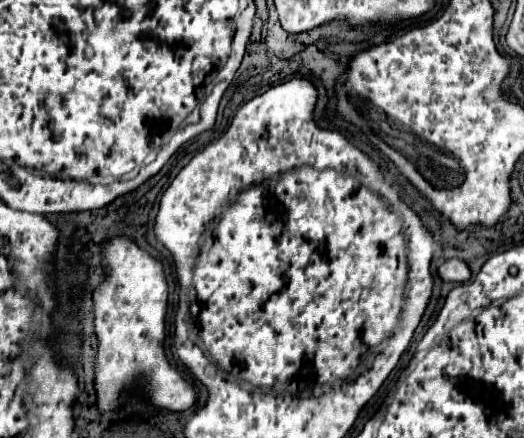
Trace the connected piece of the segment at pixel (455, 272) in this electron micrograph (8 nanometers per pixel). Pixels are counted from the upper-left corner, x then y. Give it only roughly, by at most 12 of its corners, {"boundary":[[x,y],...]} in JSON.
{"boundary":[[460,258],[446,260],[438,274],[446,282],[470,280],[470,268]]}

